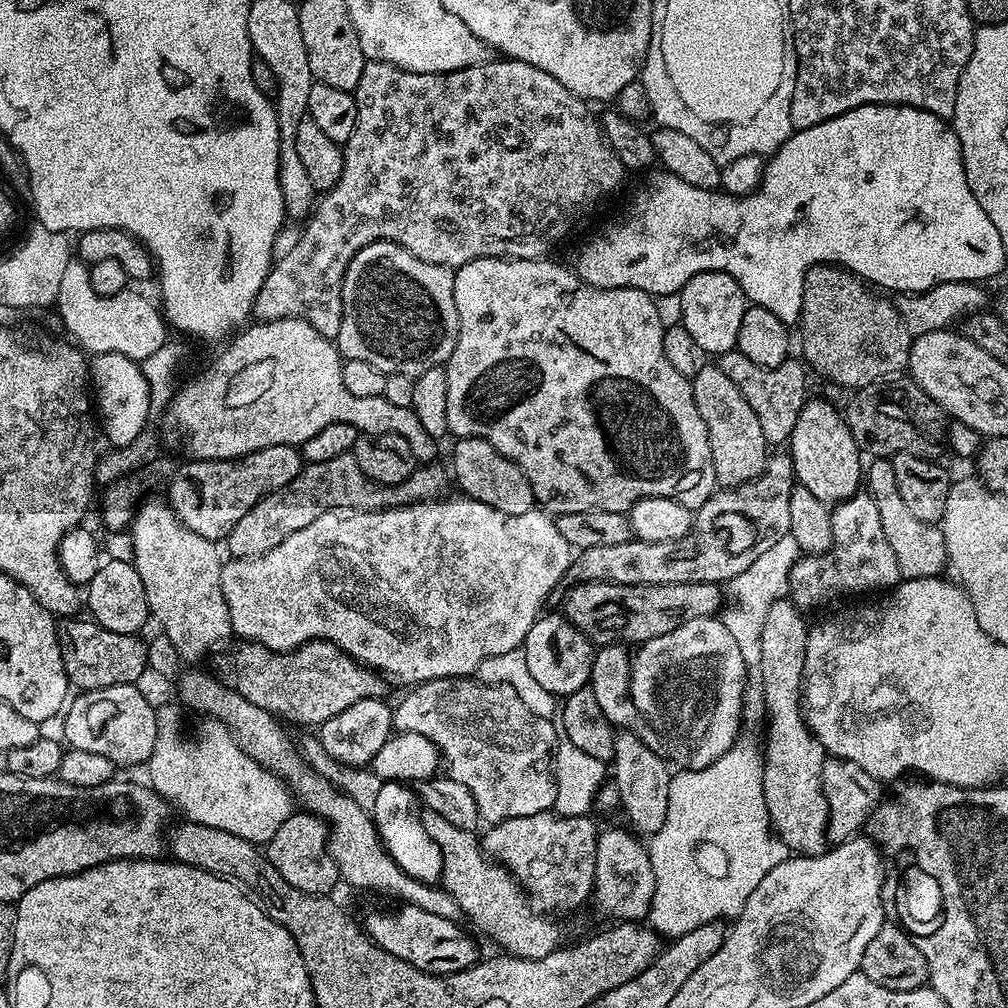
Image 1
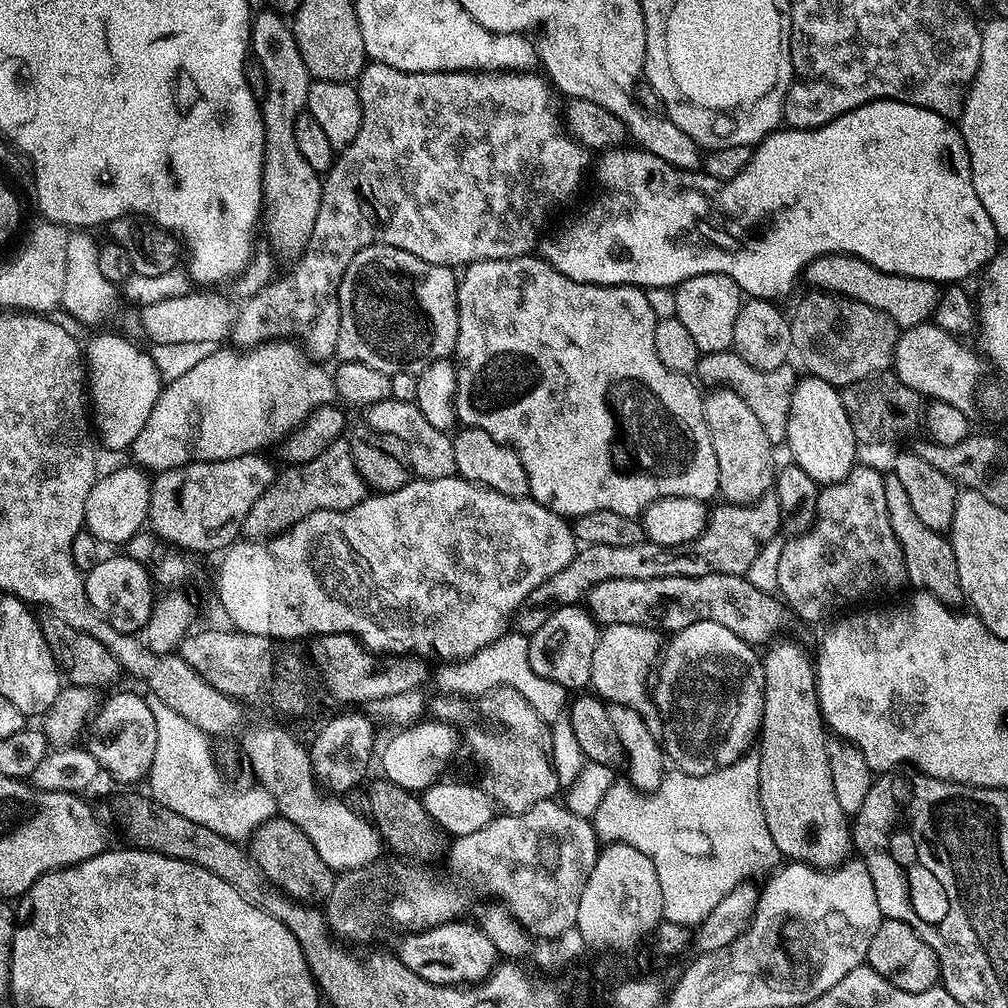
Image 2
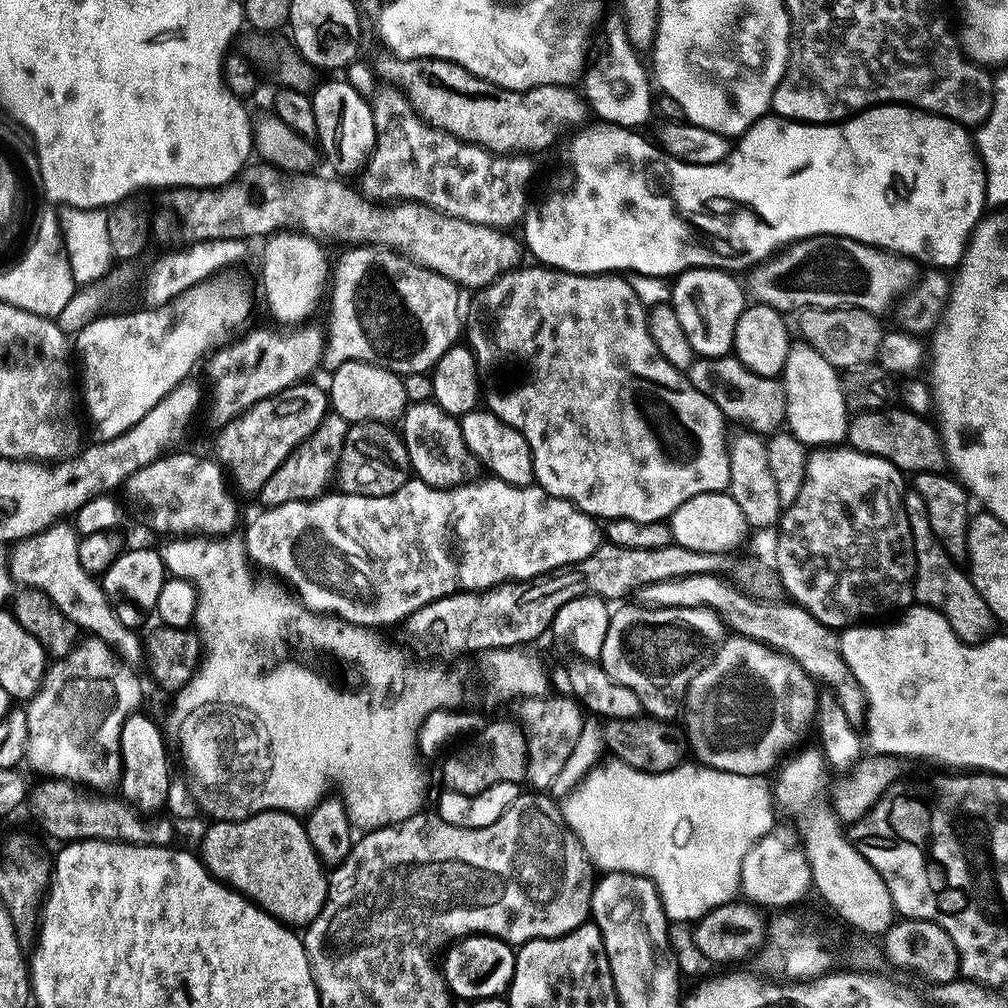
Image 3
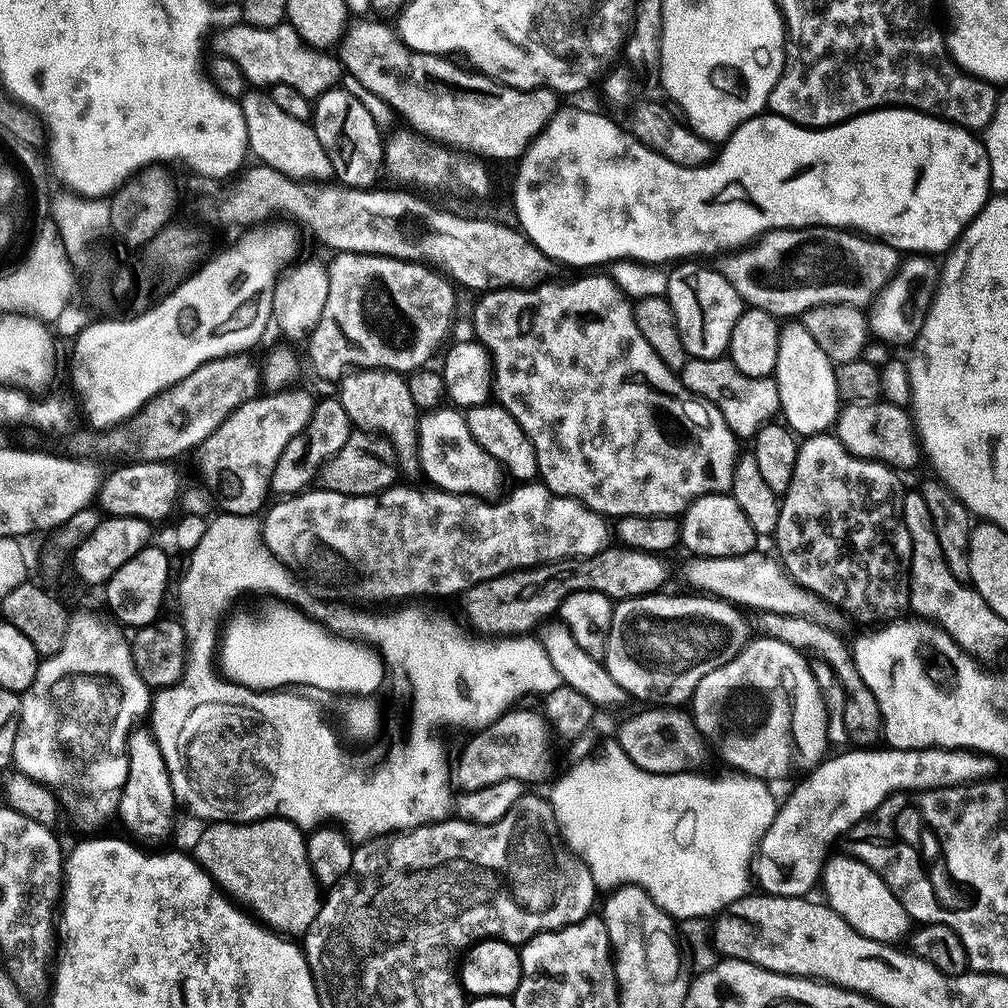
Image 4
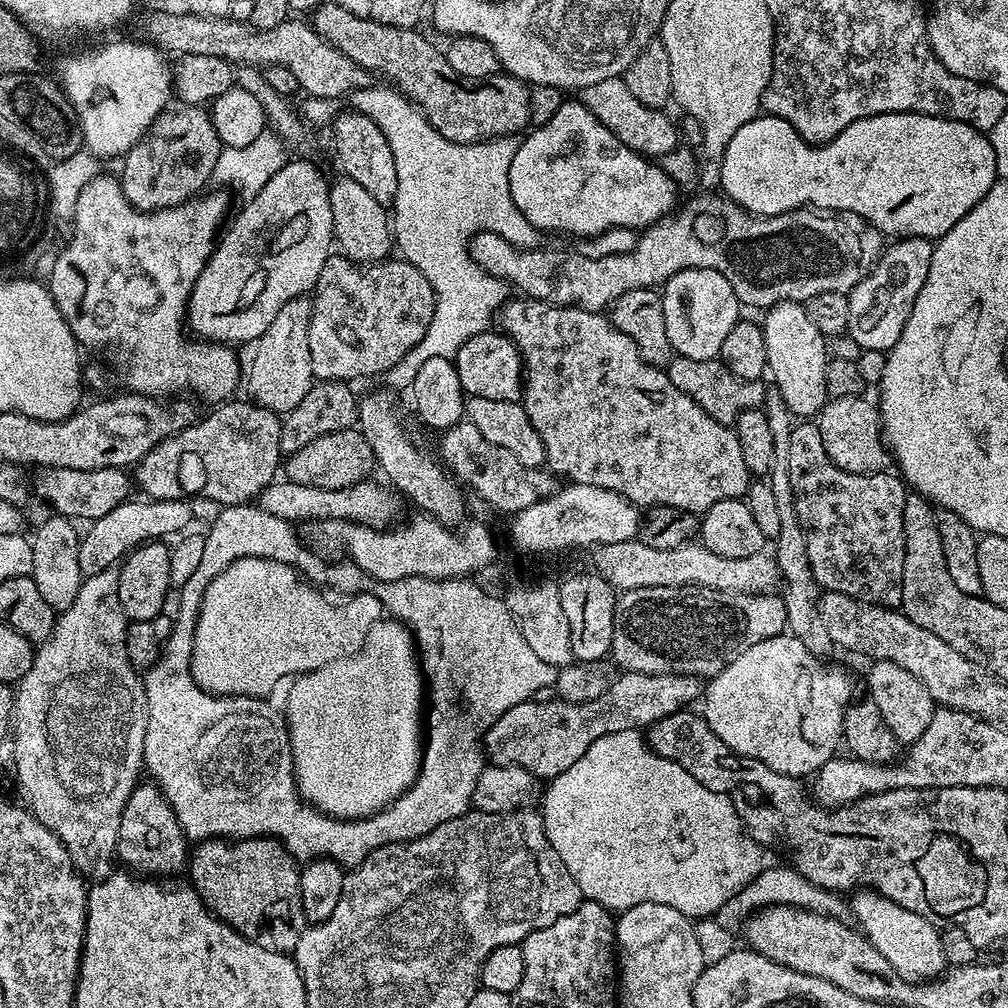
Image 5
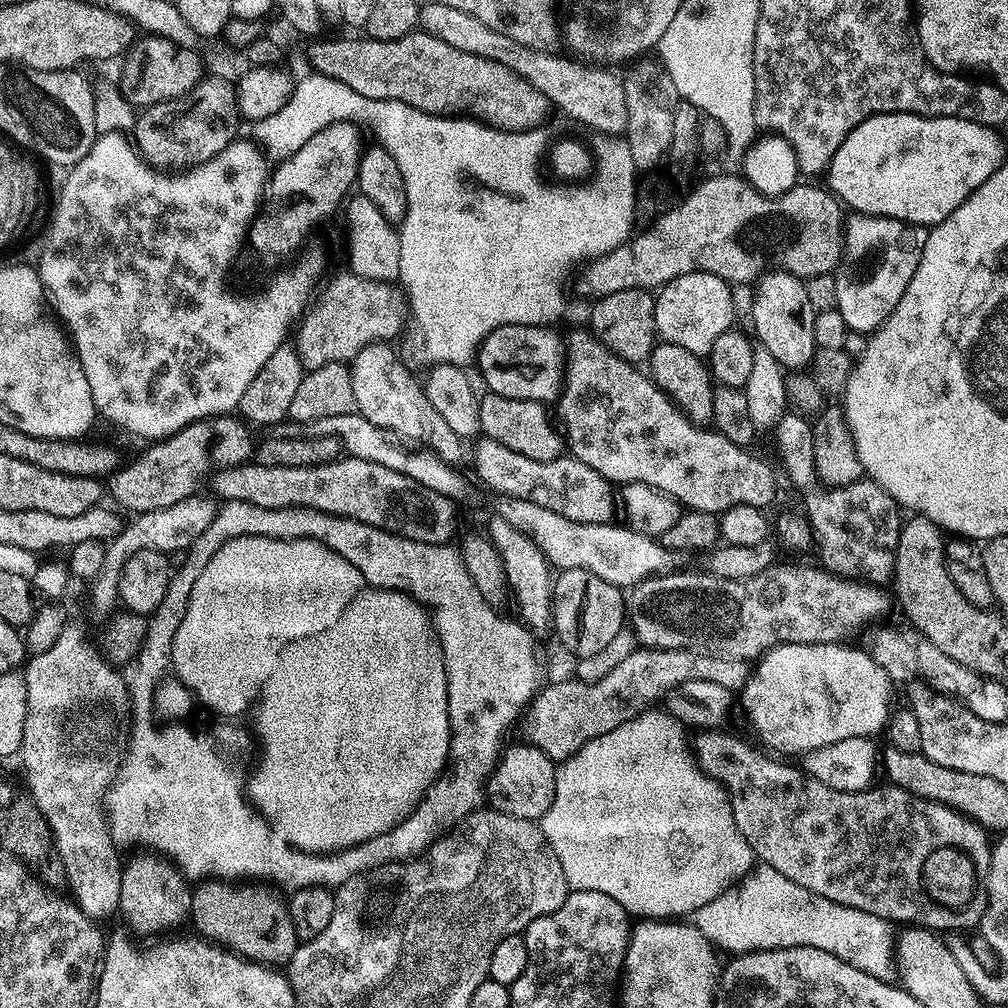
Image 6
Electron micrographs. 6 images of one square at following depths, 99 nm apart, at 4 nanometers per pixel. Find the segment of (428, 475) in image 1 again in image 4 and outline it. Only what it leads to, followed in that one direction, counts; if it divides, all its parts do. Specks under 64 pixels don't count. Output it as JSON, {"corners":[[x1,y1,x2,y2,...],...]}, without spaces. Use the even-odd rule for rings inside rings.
{"corners":[[338,398,332,400,317,399,312,406,309,421,298,435,286,442,286,450,282,450,282,458,278,458,278,466,274,466,271,491,287,498,299,494,309,487,308,484,317,477,318,471,331,456,342,446,346,446,346,438,350,438,353,431,350,418,346,410,342,410,342,402]]}

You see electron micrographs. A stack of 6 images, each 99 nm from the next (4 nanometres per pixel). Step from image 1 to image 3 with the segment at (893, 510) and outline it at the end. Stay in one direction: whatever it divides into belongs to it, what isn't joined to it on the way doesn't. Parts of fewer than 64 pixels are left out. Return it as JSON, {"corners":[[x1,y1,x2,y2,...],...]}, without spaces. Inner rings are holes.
{"corners":[[911,490,905,491,904,509,910,522,916,555,915,603,925,604,926,607,942,613,946,622,950,622,954,634,958,634,961,640,979,641,985,635,984,628,994,624,992,611,988,609,986,602,972,585,971,575,957,561,951,560,942,542,934,538,934,530,930,530,930,518,926,514,926,502,922,502,920,495]]}

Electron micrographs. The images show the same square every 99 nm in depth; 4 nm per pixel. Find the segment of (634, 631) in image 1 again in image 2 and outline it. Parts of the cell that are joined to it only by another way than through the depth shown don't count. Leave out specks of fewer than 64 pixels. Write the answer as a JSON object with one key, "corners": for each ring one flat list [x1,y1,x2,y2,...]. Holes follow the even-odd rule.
{"corners":[[730,574,614,578,598,582,598,586,588,591,586,608,600,626,637,624,669,634,678,633,694,622,718,622,718,626,726,626,726,630,753,646,767,645,767,640,783,626,786,613,785,605,772,592,763,592,744,576]]}

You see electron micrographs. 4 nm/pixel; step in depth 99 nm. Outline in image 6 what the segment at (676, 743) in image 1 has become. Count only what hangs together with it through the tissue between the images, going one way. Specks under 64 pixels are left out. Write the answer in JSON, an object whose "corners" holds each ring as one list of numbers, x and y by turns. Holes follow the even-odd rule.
{"corners":[[848,642,831,644,779,644,755,661,750,675,738,692,738,704,744,707,744,716,756,731,755,739,765,749,788,758,828,747,840,739,855,736,875,737,875,732,885,727,890,720,888,687,890,681,886,670,874,662,863,647,851,648]]}

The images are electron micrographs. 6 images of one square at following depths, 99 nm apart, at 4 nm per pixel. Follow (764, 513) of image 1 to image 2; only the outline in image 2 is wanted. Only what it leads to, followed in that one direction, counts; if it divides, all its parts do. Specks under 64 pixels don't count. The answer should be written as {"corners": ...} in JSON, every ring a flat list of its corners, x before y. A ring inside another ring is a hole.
{"corners":[[765,498,754,504,729,504,720,502,717,508,713,507,704,532,696,540,674,546,662,546,645,542,634,546,594,546,589,544,577,551,576,557,568,563,558,574,554,574,542,586,538,586,529,594,518,609,520,616,519,631,524,634,537,632,559,608,570,608,579,605,587,597,588,591,598,582,606,582,614,578,674,578,675,576,705,576,706,574,730,574,731,576,744,576,748,567,758,552,779,533,782,528,780,507,774,498]]}

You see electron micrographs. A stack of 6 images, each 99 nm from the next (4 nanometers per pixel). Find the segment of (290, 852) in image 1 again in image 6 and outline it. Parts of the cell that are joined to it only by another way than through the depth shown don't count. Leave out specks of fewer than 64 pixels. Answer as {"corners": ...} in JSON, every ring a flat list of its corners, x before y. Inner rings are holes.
{"corners":[[205,878,199,881,192,890,190,924,200,931,197,933,203,939,211,940,213,944,219,944,221,948,235,952,246,960,253,960,255,964,287,966,298,943,294,934,294,922,290,922,287,899,283,895,280,897,281,893,275,887,267,888,266,885,264,882,233,882,225,878]]}

